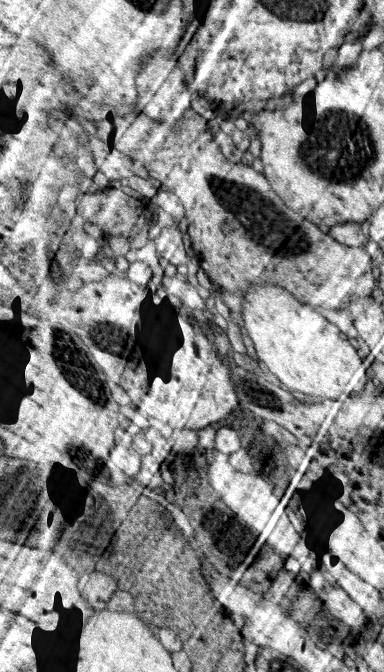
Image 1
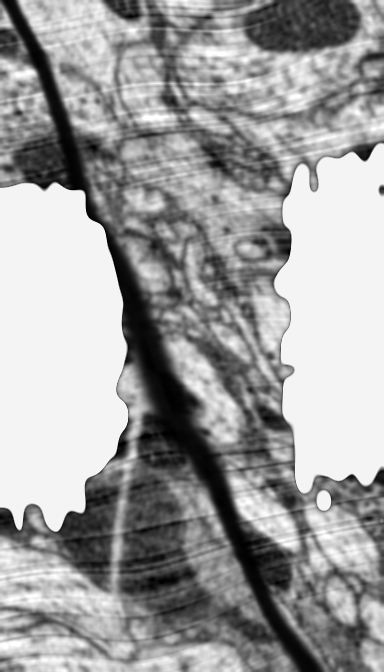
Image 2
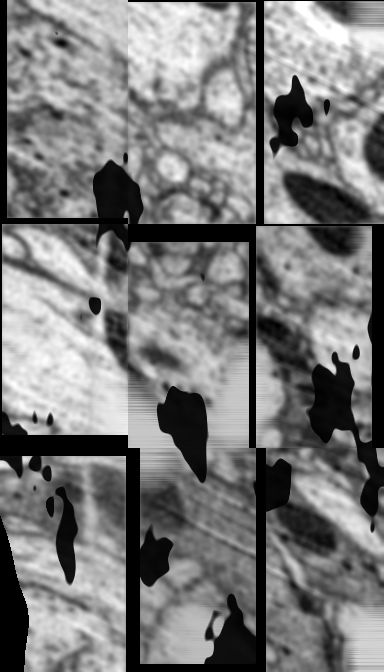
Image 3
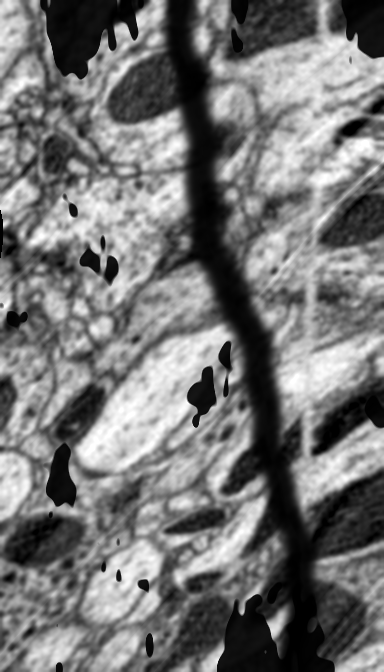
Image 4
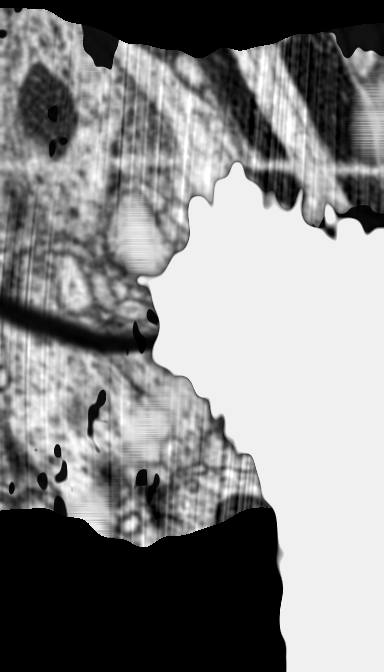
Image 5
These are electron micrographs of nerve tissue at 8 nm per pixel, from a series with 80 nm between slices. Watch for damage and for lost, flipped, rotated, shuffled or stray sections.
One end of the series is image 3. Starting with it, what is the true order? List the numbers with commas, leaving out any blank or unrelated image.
3, 1, 2, 5, 4

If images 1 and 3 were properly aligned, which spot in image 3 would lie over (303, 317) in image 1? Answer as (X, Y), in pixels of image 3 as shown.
(349, 309)

